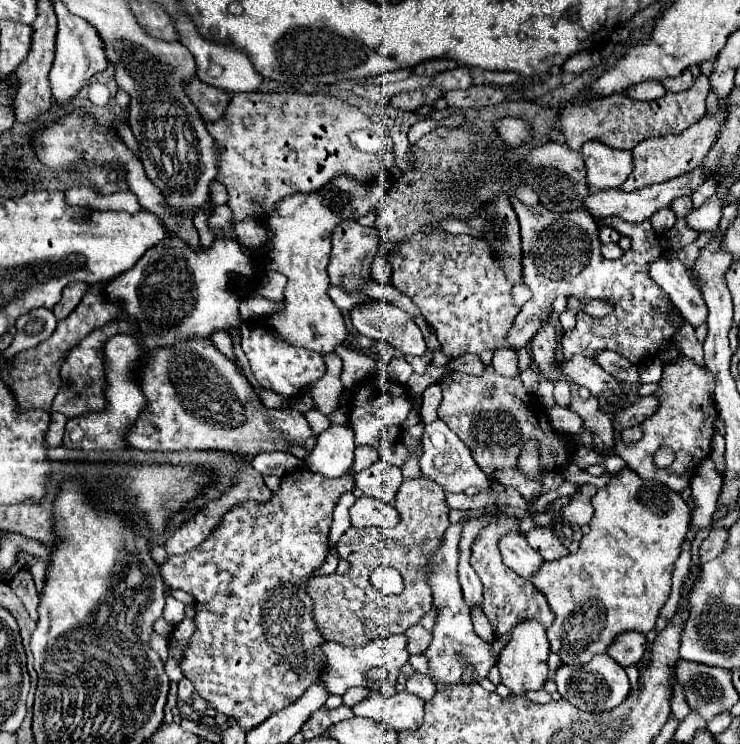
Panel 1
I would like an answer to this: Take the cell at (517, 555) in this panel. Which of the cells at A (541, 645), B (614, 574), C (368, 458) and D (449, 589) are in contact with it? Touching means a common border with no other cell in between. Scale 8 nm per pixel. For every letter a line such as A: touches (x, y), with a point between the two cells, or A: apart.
A: apart
B: touches (537, 571)
C: apart
D: apart

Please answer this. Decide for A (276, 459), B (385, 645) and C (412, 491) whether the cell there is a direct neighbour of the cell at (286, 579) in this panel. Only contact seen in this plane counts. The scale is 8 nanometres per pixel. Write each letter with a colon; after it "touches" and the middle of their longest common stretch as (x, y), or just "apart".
A: touches (291, 471)
B: touches (323, 659)
C: touches (312, 610)

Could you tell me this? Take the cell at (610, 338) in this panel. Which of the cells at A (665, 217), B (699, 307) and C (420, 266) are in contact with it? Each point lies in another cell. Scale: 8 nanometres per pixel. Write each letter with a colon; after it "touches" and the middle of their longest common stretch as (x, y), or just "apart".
A: touches (654, 228)
B: touches (657, 283)
C: touches (511, 329)

